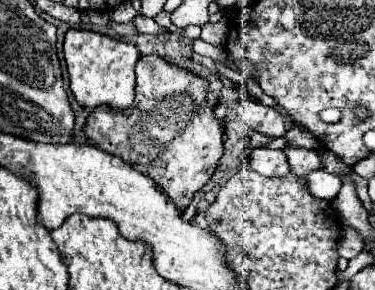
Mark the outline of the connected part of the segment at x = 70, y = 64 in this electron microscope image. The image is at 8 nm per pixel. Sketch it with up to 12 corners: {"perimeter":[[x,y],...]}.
{"perimeter":[[68,29],[64,59],[84,109],[134,103],[134,43]]}

